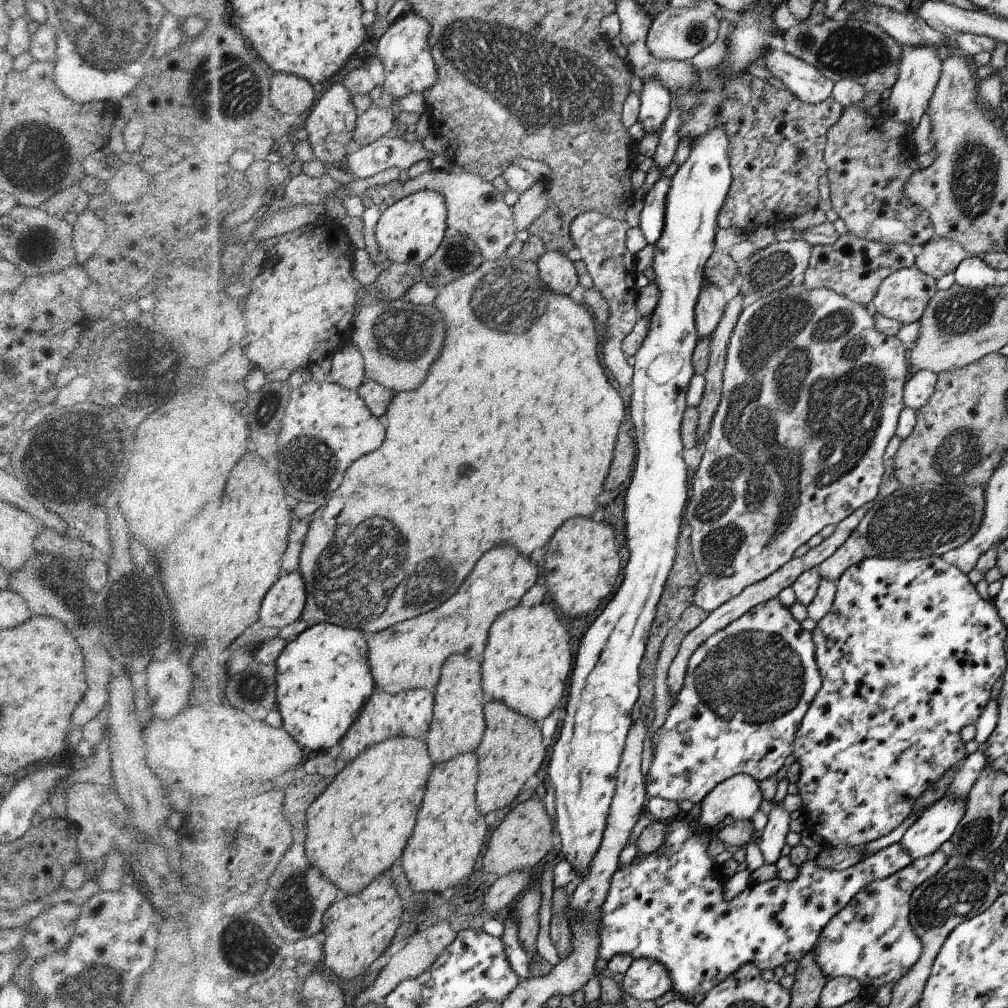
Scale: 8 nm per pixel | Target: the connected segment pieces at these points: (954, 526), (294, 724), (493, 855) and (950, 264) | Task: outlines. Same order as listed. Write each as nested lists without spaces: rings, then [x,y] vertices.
[[[926,482],[921,486],[901,486],[888,497],[873,502],[863,522],[830,558],[818,566],[820,578],[836,583],[842,574],[870,557],[906,560],[941,557],[963,546],[981,529],[985,517],[983,486]]]
[[[320,622],[290,642],[277,661],[278,710],[285,721],[285,730],[307,751],[322,753],[341,744],[361,718],[366,704],[374,697],[378,687],[373,674],[369,639],[361,629]]]
[[[533,795],[527,800],[518,804],[515,808],[512,808],[506,814],[504,814],[502,823],[492,834],[490,842],[488,843],[488,848],[484,855],[484,860],[482,862],[483,873],[497,874],[498,877],[508,876],[508,874],[522,872],[522,870],[531,870],[538,864],[549,852],[553,849],[553,845],[557,842],[557,837],[552,828],[552,820],[548,816],[545,810],[545,802],[540,800]]]
[[[936,236],[935,240],[920,247],[915,266],[925,274],[939,280],[954,273],[958,264],[967,257],[964,248],[957,241]]]

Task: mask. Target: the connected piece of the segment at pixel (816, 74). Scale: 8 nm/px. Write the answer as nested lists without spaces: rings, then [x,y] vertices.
[[[770,50],[761,64],[781,80],[801,102],[820,104],[833,94],[835,84],[810,63],[782,50]]]

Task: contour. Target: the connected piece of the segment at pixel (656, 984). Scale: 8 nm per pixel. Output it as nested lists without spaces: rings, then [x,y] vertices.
[[[638,958],[628,968],[620,985],[622,991],[644,1003],[655,1001],[669,992],[672,980],[670,972],[660,962],[650,958]]]

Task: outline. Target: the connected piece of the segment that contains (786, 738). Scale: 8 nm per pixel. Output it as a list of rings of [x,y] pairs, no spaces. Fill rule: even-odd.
[[[775,597],[754,606],[746,614],[740,616],[738,620],[710,636],[692,654],[682,688],[680,688],[680,692],[678,692],[675,702],[670,708],[666,721],[657,731],[656,753],[654,754],[652,766],[650,766],[650,772],[645,776],[647,798],[659,797],[676,803],[688,800],[694,804],[702,802],[720,782],[724,782],[724,780],[728,780],[728,778],[732,778],[736,774],[748,774],[754,780],[760,782],[778,773],[784,765],[785,759],[792,754],[792,742],[796,738],[796,730],[800,728],[800,724],[805,720],[805,715],[809,713],[810,704],[816,698],[820,686],[824,685],[824,680],[821,678],[818,669],[817,654],[814,653],[814,650],[817,650],[817,644],[810,634],[811,632],[804,632],[800,628],[800,624],[796,622],[790,610],[784,607],[782,602]]]

